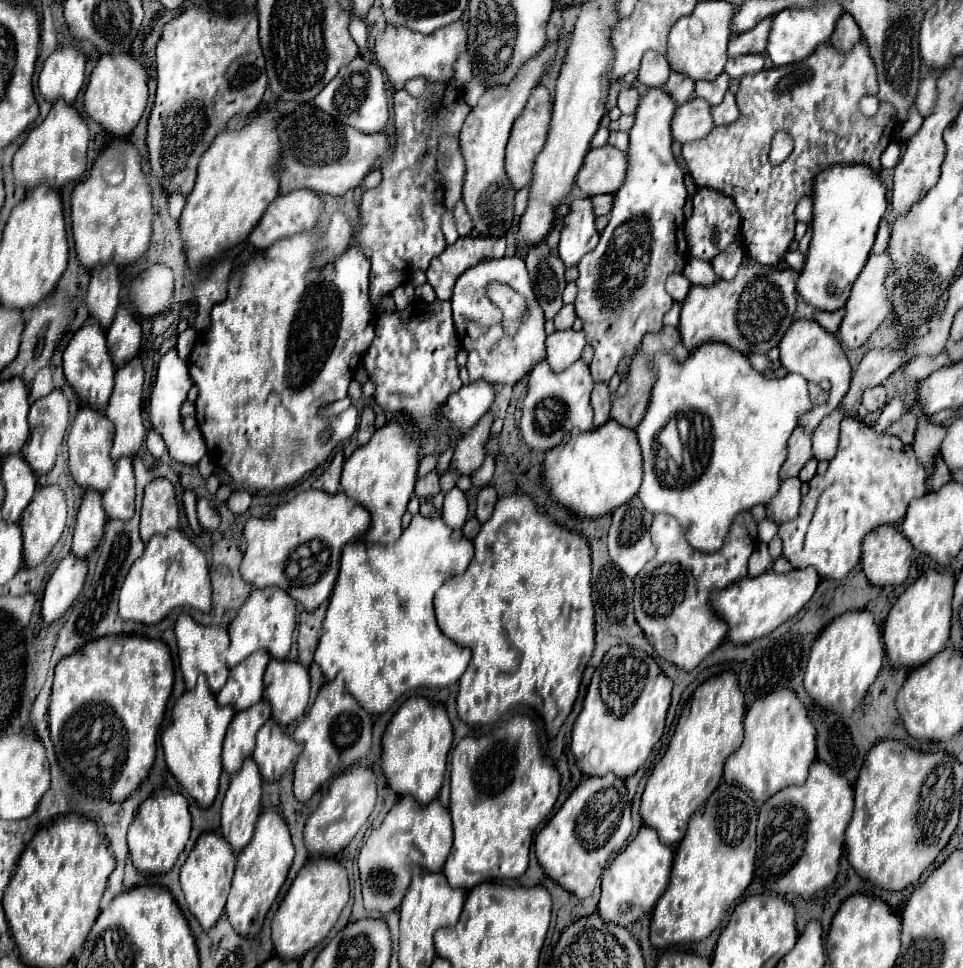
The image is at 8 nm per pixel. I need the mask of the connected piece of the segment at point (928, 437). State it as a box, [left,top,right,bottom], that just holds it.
[913,405,945,475]

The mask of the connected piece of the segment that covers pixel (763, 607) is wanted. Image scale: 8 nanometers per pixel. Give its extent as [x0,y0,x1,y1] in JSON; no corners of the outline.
[711,567,819,645]

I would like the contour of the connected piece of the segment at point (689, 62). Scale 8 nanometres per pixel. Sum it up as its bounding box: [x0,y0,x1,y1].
[669,1,735,79]

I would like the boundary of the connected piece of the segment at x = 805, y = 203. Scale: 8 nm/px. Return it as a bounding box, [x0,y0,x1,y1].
[795,197,813,223]

